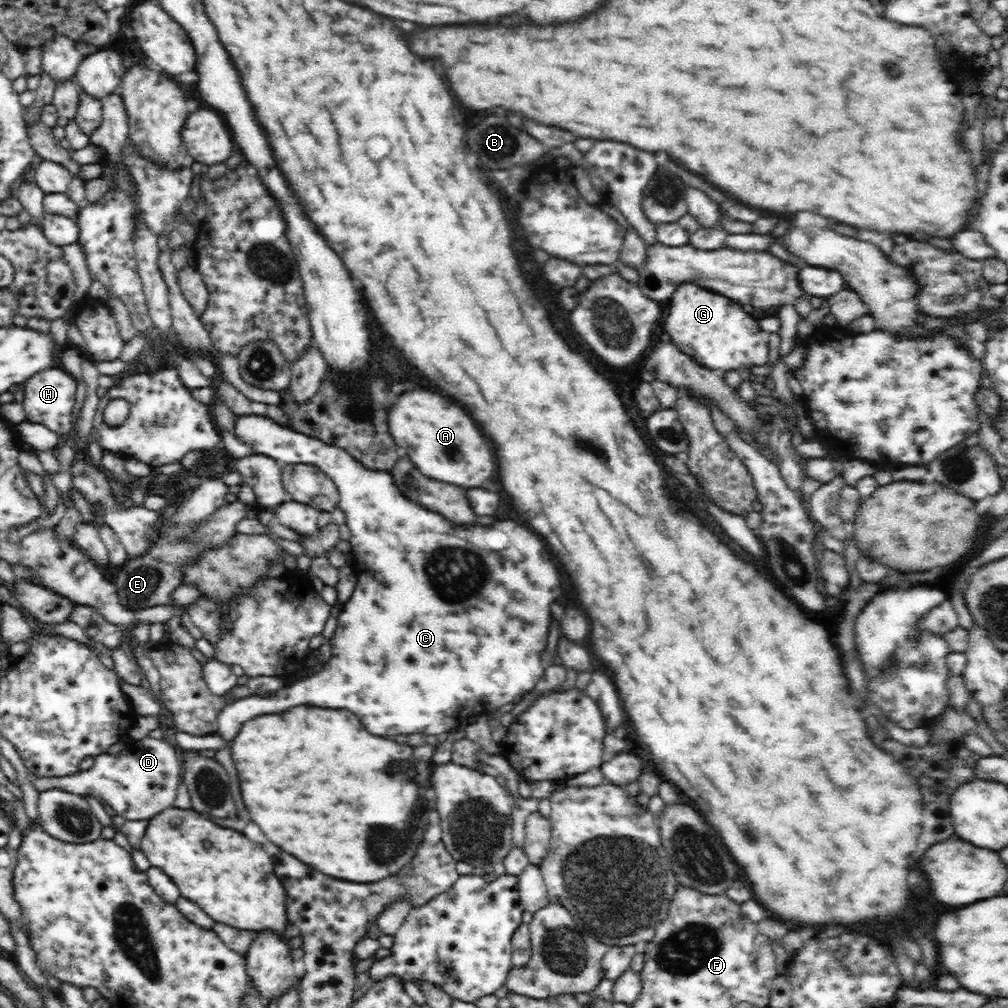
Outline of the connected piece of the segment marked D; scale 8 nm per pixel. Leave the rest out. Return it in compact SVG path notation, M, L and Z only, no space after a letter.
M142 738L140 741L128 741L118 754L102 754L95 758L90 770L80 771L66 777L30 776L39 792L60 790L78 796L94 796L98 801L108 802L108 806L126 821L150 821L156 815L174 805L176 791L183 777L180 758L174 747L163 738Z

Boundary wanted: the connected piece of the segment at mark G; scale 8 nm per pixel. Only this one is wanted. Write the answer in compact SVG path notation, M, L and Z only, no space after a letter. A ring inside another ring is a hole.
M683 283L678 286L675 294L671 296L670 308L664 318L664 328L668 330L668 336L672 334L673 343L688 356L691 356L698 364L712 370L742 370L742 368L762 365L768 362L768 337L761 330L760 323L752 314L746 314L742 305L734 303L731 299L717 293L705 290L696 283Z

